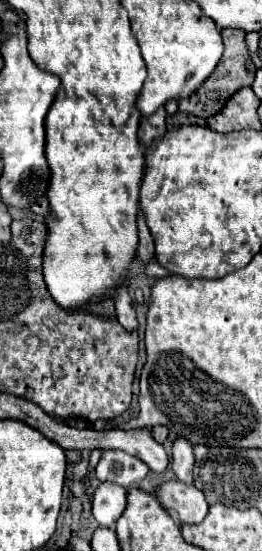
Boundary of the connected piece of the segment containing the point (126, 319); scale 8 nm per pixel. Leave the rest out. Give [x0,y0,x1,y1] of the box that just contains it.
[114,286,138,332]

